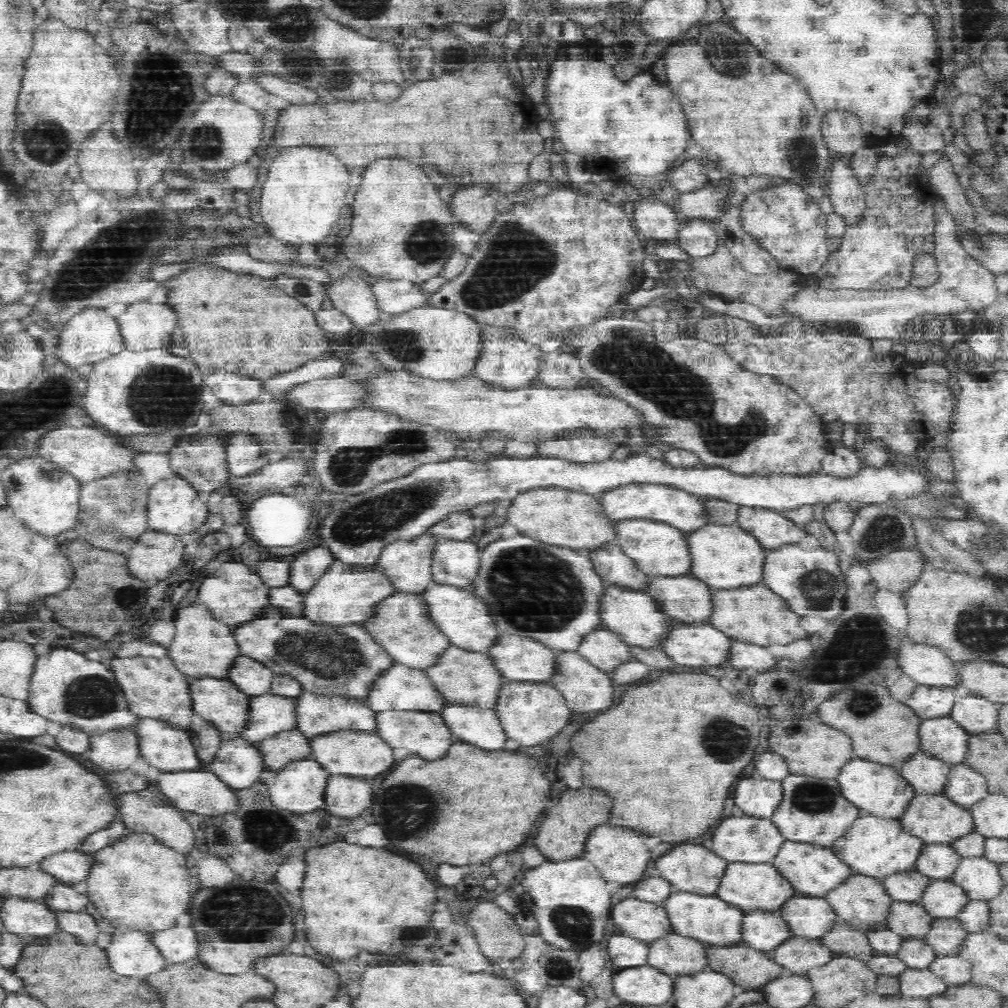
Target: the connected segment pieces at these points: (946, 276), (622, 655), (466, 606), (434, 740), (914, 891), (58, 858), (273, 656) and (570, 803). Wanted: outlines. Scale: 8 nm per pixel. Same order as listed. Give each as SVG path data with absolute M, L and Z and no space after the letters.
M931 190L933 210L934 257L938 260L938 279L926 287L881 289L878 291L829 290L818 287L813 282L806 285L790 297L779 302L775 316L785 320L800 319L811 322L853 322L859 326L861 334L868 339L892 339L900 341L905 332L905 325L916 316L932 318L937 314L954 314L963 311L979 312L990 306L997 296L995 277L982 265L971 260L955 237L955 220L949 212L945 197Z
M605 626L593 630L578 645L576 652L604 671L612 672L632 660L632 647Z
M435 584L424 590L424 593L432 608L433 619L437 620L450 637L452 645L480 652L488 651L497 643L500 630L496 620L490 616L490 606L484 602L484 598L472 594L468 589L452 588L448 585Z
M388 709L380 711L377 716L376 731L388 744L392 745L394 757L398 761L404 760L409 755L422 756L426 760L440 760L458 740L440 712Z
M910 870L884 877L882 883L896 901L914 902L922 898L932 880L930 876Z
M70 849L55 852L40 862L46 872L52 872L58 881L74 884L88 878L94 866L94 853Z
M270 604L266 616L234 626L241 654L262 661L274 674L298 681L303 693L367 700L376 682L397 662L364 623L334 624L310 620Z
M568 790L564 792L562 802L556 804L556 808L552 808L548 816L542 820L534 844L552 862L570 860L585 851L584 844L590 832L600 824L606 824L606 794L596 790L582 790L582 792Z

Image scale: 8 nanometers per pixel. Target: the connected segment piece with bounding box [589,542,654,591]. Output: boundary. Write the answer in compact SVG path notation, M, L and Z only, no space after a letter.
M616 542L606 543L589 553L594 568L607 584L644 591L653 581L654 576L642 572L637 562Z

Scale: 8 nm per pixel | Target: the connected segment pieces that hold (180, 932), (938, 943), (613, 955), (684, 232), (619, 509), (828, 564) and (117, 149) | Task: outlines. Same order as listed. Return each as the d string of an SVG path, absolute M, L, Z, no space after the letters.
M174 926L152 935L153 943L162 951L168 965L190 960L198 954L197 932L192 926Z
M957 917L936 918L924 939L933 946L938 955L947 955L957 953L968 935L969 932Z
M616 932L605 942L609 960L619 968L648 965L649 942Z
M694 219L680 230L677 245L696 259L716 254L721 243L711 222Z
M629 484L601 493L601 496L603 496L601 500L604 501L606 510L609 510L608 515L618 521L628 519L664 520L676 528L681 528L686 534L700 530L713 522L712 516L709 515L709 504L706 503L704 497L672 484Z
M795 543L770 550L763 583L785 598L794 612L802 615L800 625L809 634L824 629L831 620L845 611L846 595L850 587L846 574L840 569L838 551L830 551L822 546L806 550Z
M94 132L78 150L77 164L82 168L82 178L94 190L105 190L106 195L130 196L140 186L139 164L137 159L112 132Z

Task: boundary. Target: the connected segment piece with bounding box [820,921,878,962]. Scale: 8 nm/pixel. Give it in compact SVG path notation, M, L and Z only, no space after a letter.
M843 921L836 922L828 934L821 936L820 941L837 955L846 955L861 961L868 962L878 954L870 944L867 933L859 928L852 928Z

